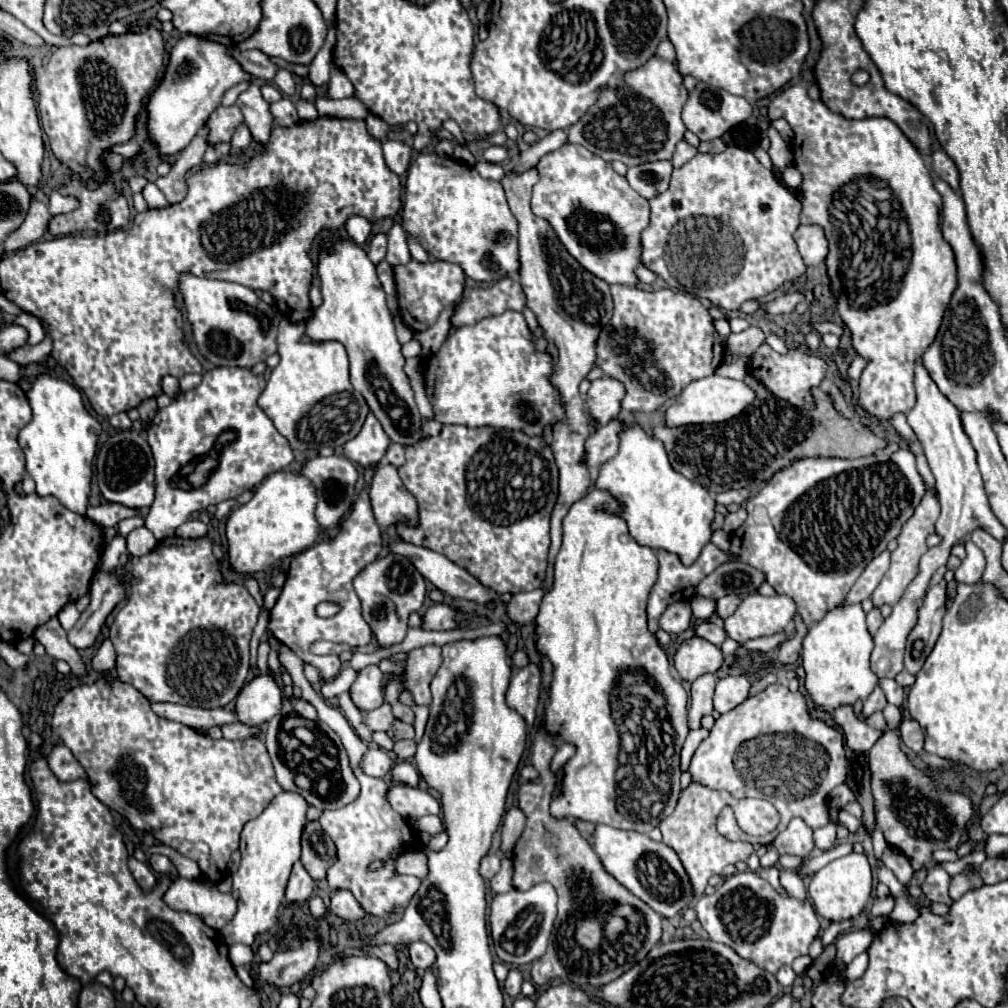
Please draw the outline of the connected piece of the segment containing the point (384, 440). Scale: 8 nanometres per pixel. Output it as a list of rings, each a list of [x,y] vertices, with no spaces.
[[[370,412],[360,434],[344,444],[344,454],[362,466],[374,466],[384,458],[386,448],[390,446],[390,436],[384,432],[378,418]]]

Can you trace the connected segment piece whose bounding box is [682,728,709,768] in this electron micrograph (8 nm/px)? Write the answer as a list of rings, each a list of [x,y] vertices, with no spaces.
[[[698,728],[698,730],[690,730],[686,742],[684,742],[684,748],[682,748],[682,766],[688,768],[690,764],[690,758],[694,754],[694,750],[700,746],[700,742],[709,736],[709,730],[704,728]]]

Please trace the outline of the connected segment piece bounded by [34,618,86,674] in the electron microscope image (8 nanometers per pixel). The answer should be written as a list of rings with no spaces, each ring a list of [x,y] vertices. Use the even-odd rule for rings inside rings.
[[[52,618],[46,624],[36,628],[34,630],[34,640],[40,642],[46,648],[46,654],[52,656],[54,660],[68,662],[72,672],[76,672],[76,674],[86,672],[86,666],[82,664],[78,650],[66,640],[66,632],[62,630],[62,626],[56,618]]]

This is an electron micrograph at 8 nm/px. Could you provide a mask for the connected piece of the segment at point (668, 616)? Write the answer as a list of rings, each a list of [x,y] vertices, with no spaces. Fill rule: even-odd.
[[[686,600],[672,602],[660,616],[660,628],[666,630],[668,634],[680,634],[690,626],[690,620],[692,620],[690,604]]]

